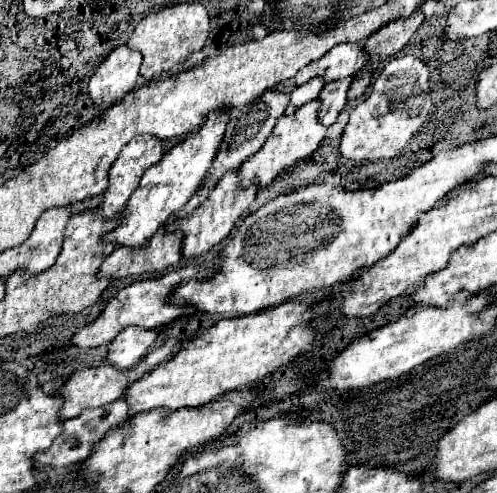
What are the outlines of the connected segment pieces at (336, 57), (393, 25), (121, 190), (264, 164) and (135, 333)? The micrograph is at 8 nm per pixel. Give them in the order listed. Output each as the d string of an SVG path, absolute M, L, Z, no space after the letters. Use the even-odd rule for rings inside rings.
M340 43L334 49L330 49L324 57L312 61L306 65L292 81L280 83L280 91L290 93L292 87L300 87L308 79L322 75L326 77L326 83L348 77L358 73L364 67L364 45L360 43Z
M416 11L410 17L390 21L384 27L380 27L376 33L372 33L366 39L366 51L370 53L370 63L384 63L386 57L398 53L416 33L422 21L424 21L424 13Z
M134 137L120 151L120 157L114 161L110 169L110 185L104 193L104 219L116 217L124 209L128 197L132 195L132 189L136 189L144 171L150 165L158 163L162 155L164 141L156 141L156 137Z
M312 99L306 105L302 105L296 113L280 117L270 137L266 139L266 143L256 153L252 153L246 159L246 163L242 163L242 169L240 169L242 185L250 185L252 181L256 181L258 189L264 189L278 173L292 167L302 157L310 157L326 137L326 127L320 123L318 113L320 113L320 99Z
M128 327L108 345L110 351L106 359L116 369L130 369L148 353L148 349L156 343L158 335L158 329L146 331L140 327Z

